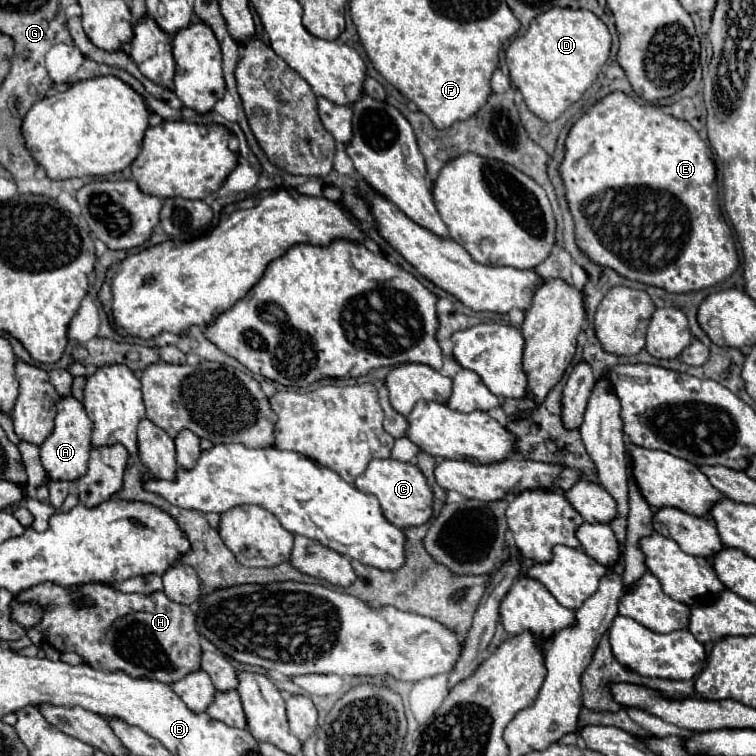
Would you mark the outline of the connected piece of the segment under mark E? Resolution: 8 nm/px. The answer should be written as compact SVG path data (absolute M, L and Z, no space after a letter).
M610 92L574 122L564 146L566 154L558 174L562 174L576 224L576 244L594 264L668 292L710 288L736 270L738 254L718 206L712 152L688 122L676 120L652 104L638 104L624 92Z

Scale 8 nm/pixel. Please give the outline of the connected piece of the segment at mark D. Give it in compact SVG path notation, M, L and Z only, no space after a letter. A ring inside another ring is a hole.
M550 8L538 14L524 36L512 40L506 50L506 66L526 106L542 120L556 120L596 80L610 54L610 32L590 10Z

